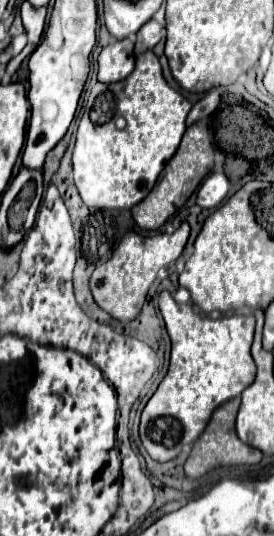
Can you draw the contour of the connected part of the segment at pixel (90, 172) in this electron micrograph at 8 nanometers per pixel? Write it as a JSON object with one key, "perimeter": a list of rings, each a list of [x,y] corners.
{"perimeter":[[[149,50],[137,56],[135,70],[121,82],[115,84],[101,84],[97,82],[87,98],[87,104],[81,106],[81,122],[77,128],[77,142],[73,150],[73,172],[75,172],[75,186],[81,194],[81,200],[89,208],[99,210],[129,210],[139,204],[153,188],[157,176],[165,168],[165,164],[175,154],[181,136],[185,132],[185,118],[191,110],[187,98],[179,92],[169,88],[161,74],[161,64],[157,56]]]}

